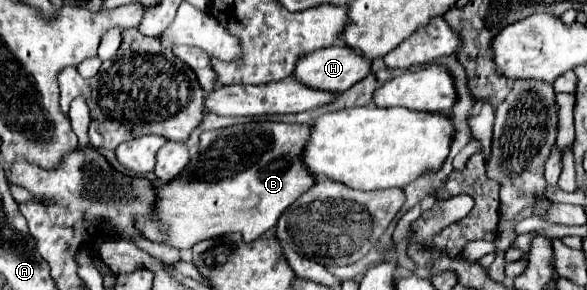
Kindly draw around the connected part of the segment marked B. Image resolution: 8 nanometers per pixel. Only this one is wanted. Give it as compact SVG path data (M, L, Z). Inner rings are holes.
M251 122L229 126L213 132L203 132L199 140L197 160L189 162L173 182L155 186L155 202L149 214L135 218L135 228L149 242L167 244L177 250L189 250L201 240L217 238L231 232L241 232L245 242L257 240L263 232L277 224L277 218L289 208L309 186L313 176L303 166L303 148L309 140L309 126L283 122Z

